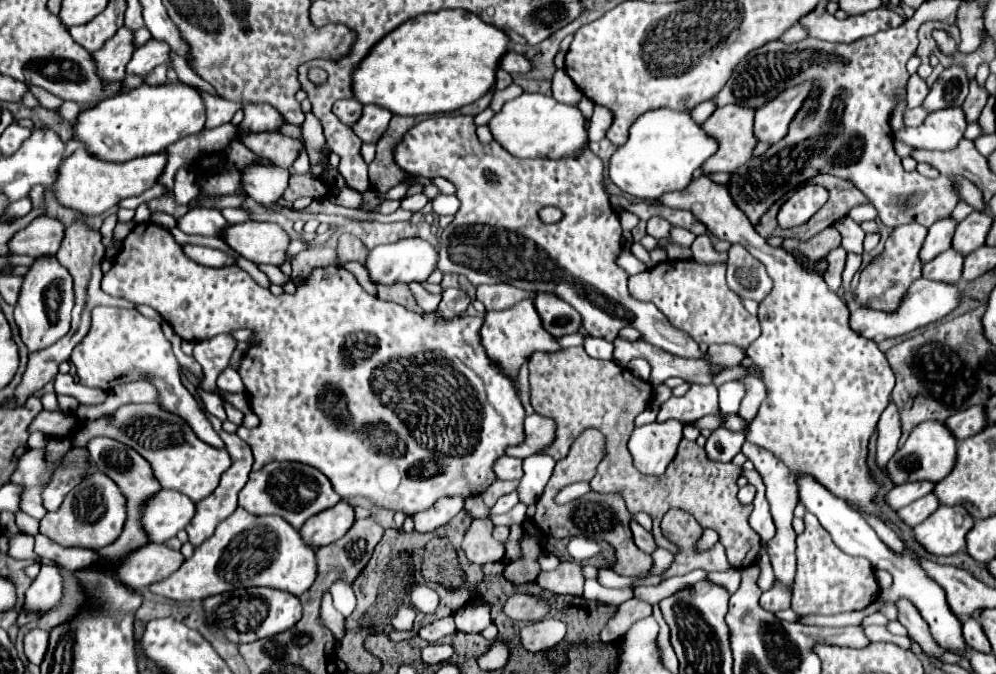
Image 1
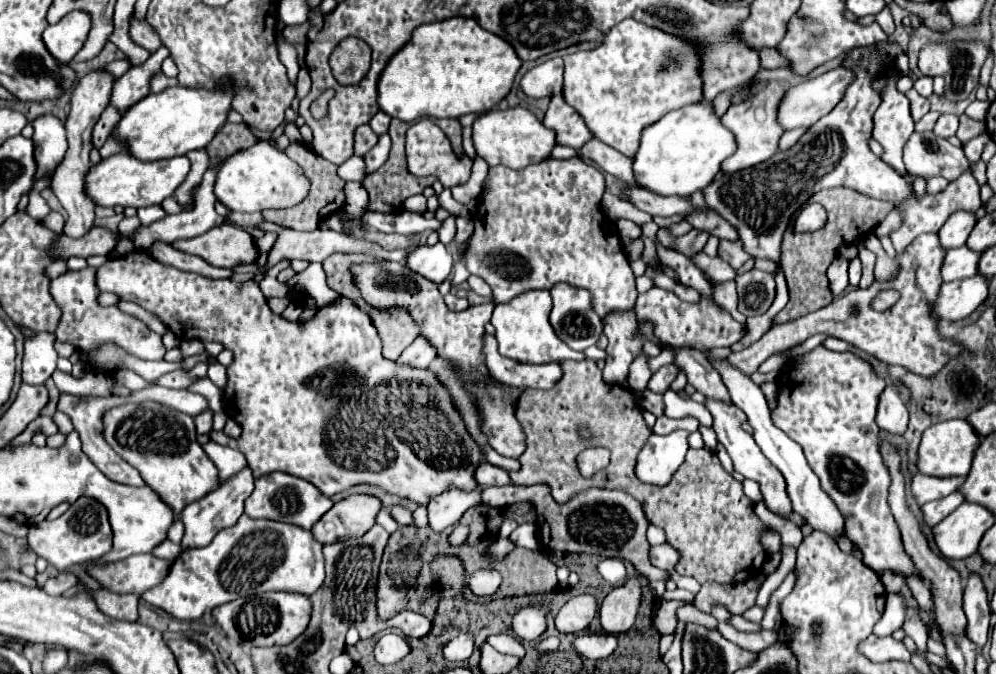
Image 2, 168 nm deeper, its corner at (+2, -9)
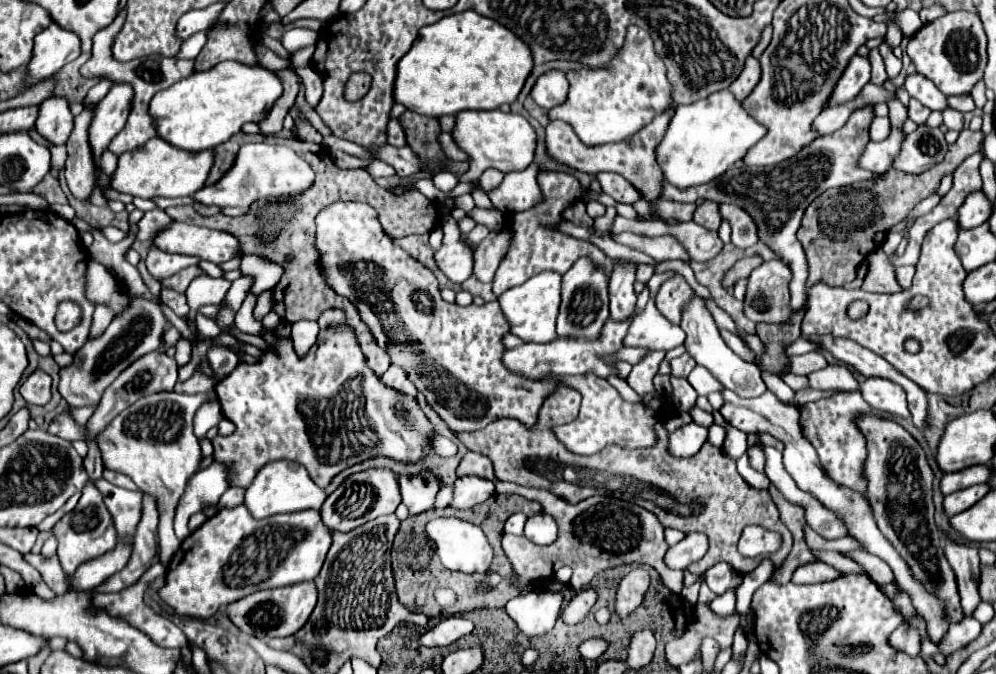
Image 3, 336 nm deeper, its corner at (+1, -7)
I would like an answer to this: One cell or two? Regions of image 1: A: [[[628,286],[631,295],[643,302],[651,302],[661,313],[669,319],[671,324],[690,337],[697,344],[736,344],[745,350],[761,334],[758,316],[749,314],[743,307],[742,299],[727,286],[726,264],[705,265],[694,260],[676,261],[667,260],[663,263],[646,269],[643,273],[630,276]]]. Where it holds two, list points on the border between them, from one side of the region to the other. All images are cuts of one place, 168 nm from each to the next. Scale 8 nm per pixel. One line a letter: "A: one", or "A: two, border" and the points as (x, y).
A: one

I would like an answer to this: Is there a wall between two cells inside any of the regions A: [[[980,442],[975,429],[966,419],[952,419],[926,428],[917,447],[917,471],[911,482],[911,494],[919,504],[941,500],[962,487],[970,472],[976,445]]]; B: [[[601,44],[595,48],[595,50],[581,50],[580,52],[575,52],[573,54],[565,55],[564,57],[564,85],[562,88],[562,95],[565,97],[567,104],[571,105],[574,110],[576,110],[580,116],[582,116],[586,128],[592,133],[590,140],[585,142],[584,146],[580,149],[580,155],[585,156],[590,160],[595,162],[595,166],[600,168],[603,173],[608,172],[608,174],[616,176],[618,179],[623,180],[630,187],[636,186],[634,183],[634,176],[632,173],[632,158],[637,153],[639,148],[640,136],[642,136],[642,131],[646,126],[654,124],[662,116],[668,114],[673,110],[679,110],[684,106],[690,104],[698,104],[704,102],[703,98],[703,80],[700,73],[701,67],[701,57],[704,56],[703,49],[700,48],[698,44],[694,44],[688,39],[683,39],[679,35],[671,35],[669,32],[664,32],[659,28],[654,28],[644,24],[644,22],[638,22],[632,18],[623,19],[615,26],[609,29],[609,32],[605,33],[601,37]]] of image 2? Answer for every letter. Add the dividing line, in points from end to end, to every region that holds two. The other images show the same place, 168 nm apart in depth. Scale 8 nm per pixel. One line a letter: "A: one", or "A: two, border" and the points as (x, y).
A: two, border (918, 474), (933, 475), (941, 478), (943, 476), (963, 477)
B: two, border (592, 135), (594, 134), (604, 143), (631, 158)

